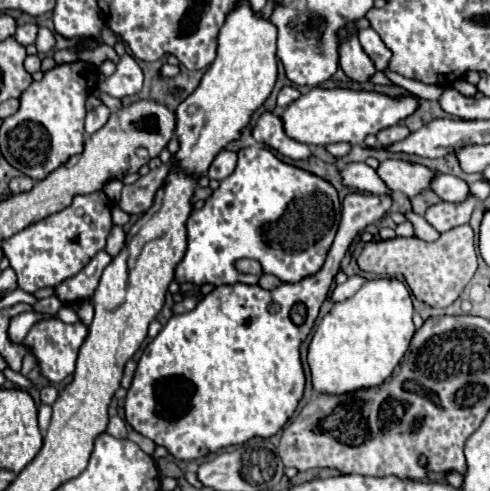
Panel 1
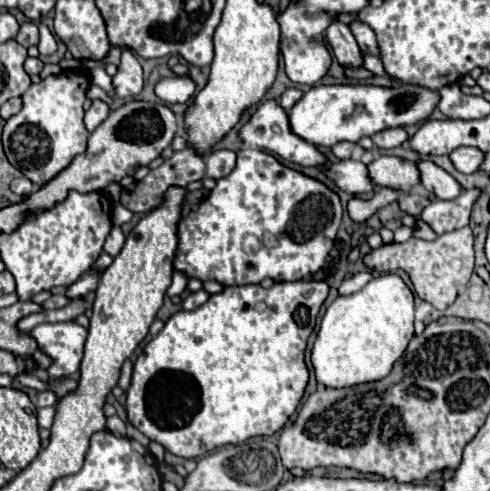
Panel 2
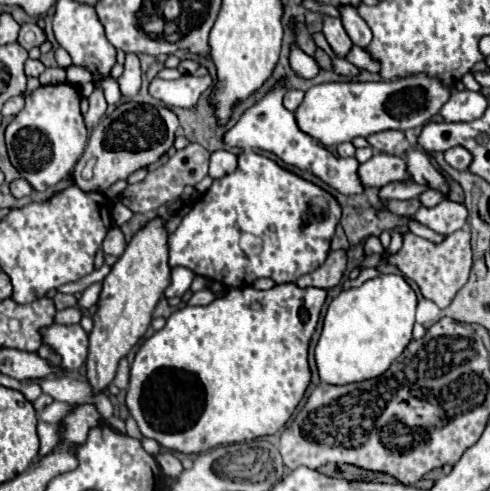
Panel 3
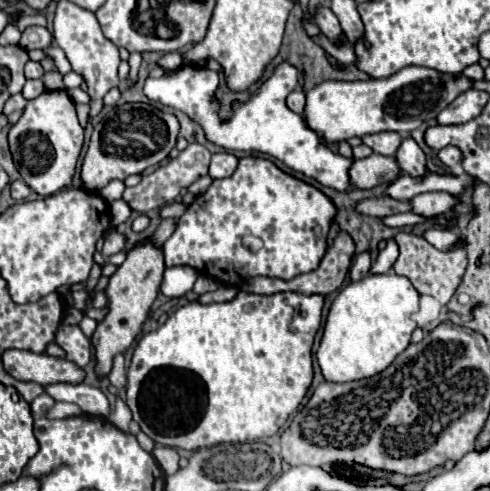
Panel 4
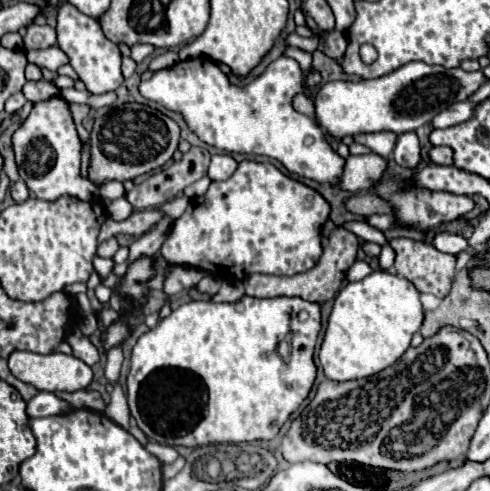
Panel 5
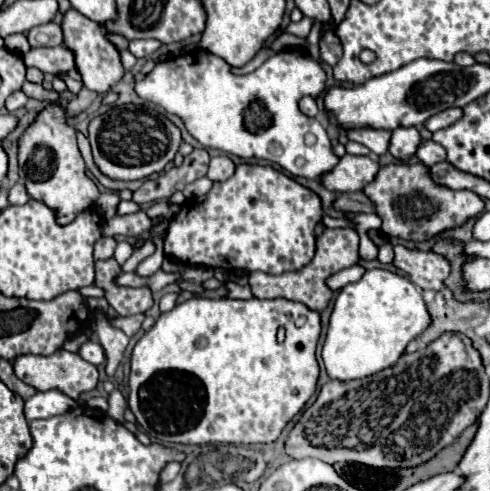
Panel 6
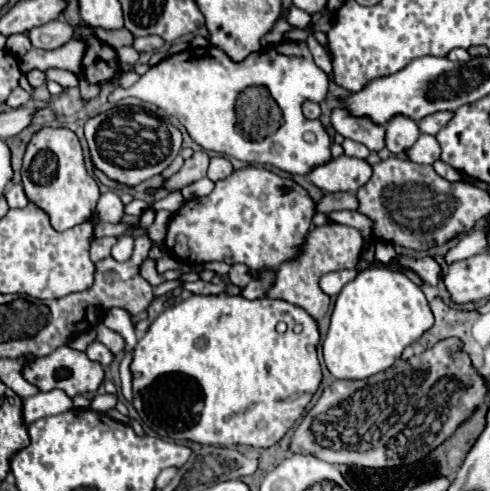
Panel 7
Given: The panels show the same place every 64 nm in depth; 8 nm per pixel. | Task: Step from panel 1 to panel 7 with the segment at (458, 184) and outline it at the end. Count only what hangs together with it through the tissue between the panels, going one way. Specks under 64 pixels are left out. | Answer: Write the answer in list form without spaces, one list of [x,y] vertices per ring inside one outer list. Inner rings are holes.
[[[398,114],[386,124],[386,146],[396,156],[402,156],[404,148],[416,142],[416,136],[420,136],[420,130],[412,118]]]

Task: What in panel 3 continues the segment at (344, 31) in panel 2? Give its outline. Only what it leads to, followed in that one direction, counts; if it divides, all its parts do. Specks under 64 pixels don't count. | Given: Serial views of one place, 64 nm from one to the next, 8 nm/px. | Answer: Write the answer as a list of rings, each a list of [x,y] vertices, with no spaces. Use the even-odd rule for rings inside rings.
[[[326,16],[324,22],[322,22],[322,34],[326,36],[334,54],[340,56],[340,58],[344,58],[346,52],[352,48],[352,40],[348,40],[348,34],[344,32],[344,26],[340,24],[340,18]]]

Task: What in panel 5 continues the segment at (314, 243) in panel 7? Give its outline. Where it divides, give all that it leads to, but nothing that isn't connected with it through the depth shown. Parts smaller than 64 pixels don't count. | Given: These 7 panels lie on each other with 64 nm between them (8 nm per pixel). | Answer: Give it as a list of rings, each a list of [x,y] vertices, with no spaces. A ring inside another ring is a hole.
[[[334,228],[324,244],[322,244],[322,256],[318,260],[318,264],[306,272],[294,274],[294,276],[270,276],[270,274],[250,274],[244,280],[244,288],[248,296],[254,298],[276,298],[276,296],[298,296],[302,300],[308,302],[316,302],[322,304],[330,298],[334,298],[334,294],[342,288],[344,282],[344,274],[346,270],[356,262],[356,252],[358,252],[358,236],[354,236],[352,232],[344,230],[344,228]]]

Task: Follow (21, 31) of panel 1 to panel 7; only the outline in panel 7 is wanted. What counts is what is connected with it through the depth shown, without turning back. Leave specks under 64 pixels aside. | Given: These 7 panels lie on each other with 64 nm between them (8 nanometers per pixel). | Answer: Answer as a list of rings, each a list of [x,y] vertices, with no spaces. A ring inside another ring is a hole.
[[[52,20],[28,32],[32,46],[42,50],[56,50],[64,46],[72,36],[74,36],[74,28],[68,22],[60,22],[60,20]]]

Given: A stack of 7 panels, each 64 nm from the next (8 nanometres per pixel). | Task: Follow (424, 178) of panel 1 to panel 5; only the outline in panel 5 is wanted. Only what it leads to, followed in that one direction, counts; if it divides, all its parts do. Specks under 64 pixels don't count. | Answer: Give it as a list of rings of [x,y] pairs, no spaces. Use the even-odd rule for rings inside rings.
[[[364,154],[364,156],[348,156],[344,164],[344,172],[338,188],[346,192],[358,192],[358,190],[370,190],[374,184],[380,182],[380,178],[386,172],[386,160],[376,154]]]

